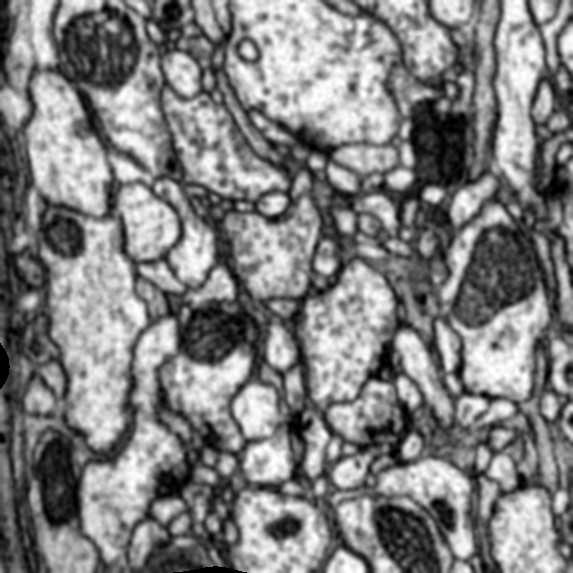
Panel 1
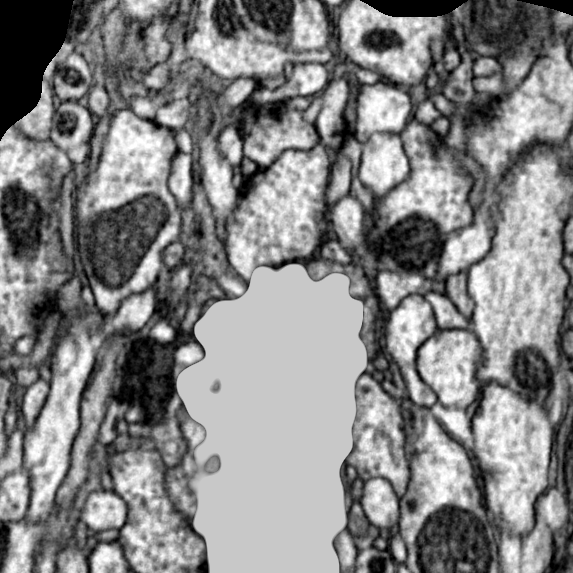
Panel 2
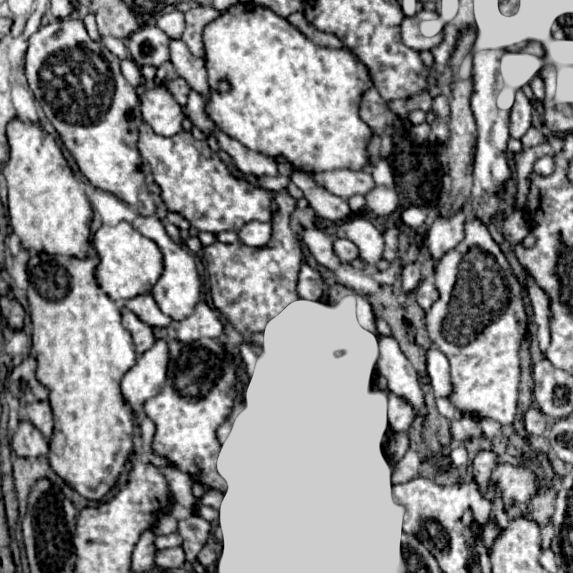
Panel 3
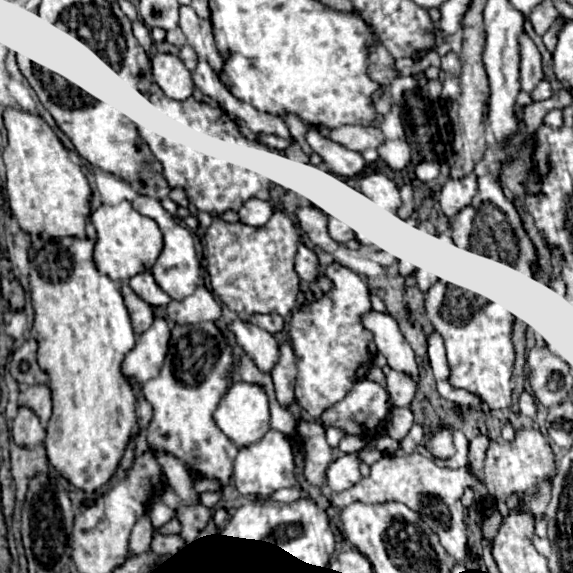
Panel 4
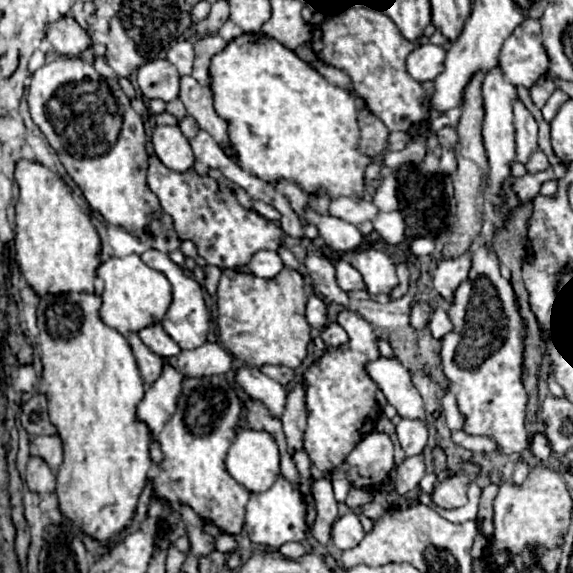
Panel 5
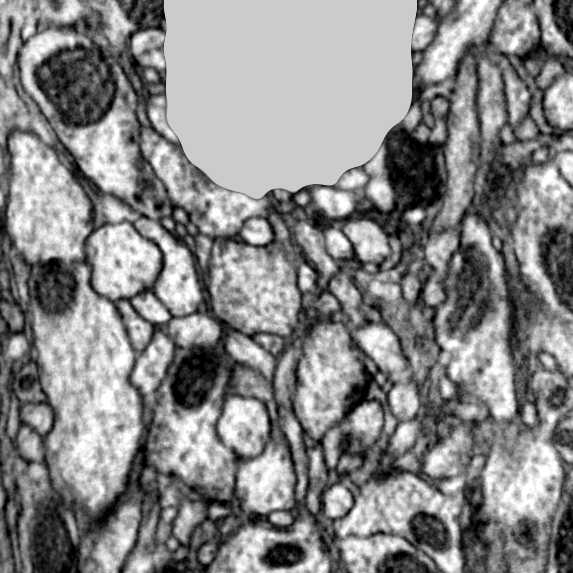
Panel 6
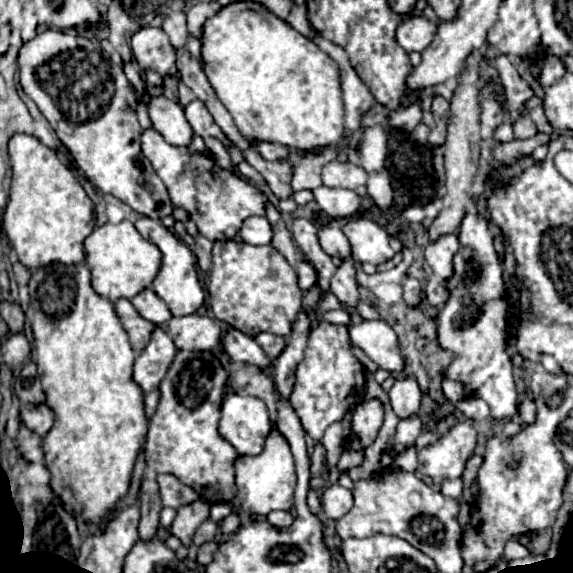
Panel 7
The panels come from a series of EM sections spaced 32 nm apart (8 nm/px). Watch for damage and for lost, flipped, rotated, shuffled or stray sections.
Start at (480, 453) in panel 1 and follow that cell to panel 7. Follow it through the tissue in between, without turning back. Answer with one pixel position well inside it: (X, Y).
(396, 503)

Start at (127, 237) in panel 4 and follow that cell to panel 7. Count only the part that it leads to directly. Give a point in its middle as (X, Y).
(123, 264)

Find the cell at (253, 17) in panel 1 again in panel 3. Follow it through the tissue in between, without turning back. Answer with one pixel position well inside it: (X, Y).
(298, 102)

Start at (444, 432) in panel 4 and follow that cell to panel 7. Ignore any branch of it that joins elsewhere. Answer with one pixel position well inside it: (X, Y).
(446, 460)

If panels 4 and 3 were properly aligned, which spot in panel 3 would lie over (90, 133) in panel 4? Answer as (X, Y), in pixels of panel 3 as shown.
(92, 151)

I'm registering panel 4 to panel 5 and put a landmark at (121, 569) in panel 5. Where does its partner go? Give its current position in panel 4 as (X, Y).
(107, 527)

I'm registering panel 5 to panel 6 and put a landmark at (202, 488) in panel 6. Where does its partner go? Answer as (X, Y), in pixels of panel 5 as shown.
(212, 520)

